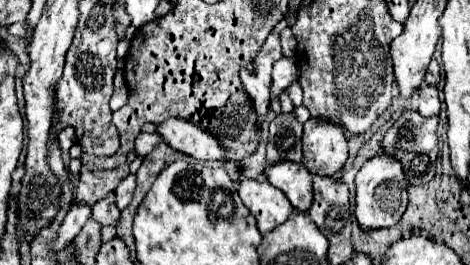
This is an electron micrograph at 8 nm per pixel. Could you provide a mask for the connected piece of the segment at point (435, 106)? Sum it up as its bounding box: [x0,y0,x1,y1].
[418,84,440,116]

